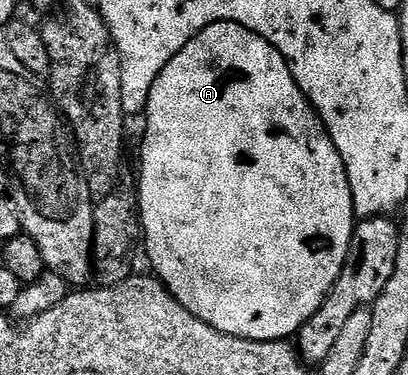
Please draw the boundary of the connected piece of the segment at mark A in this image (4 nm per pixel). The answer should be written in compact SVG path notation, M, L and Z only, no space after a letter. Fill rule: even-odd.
M229 21L214 23L210 27L206 27L197 37L190 39L190 43L186 43L186 47L182 47L182 51L178 51L178 55L174 55L174 59L170 59L170 63L166 63L166 67L162 67L158 79L154 79L154 87L148 96L147 117L148 126L144 129L144 150L140 153L138 196L140 198L140 223L144 227L144 246L148 248L151 272L164 282L164 286L171 291L172 298L178 303L182 303L182 307L186 307L186 311L190 311L190 315L198 315L198 319L202 319L202 323L210 323L210 327L214 327L226 335L234 335L235 337L250 339L251 341L283 341L291 338L291 333L292 336L299 334L300 329L306 323L306 319L310 319L310 315L314 315L314 311L320 309L320 304L328 298L328 292L330 292L334 287L334 283L340 277L342 267L348 258L350 239L352 238L353 231L356 229L358 218L354 211L350 179L346 175L346 167L342 163L342 155L338 155L338 147L334 147L334 143L330 139L322 119L314 111L314 107L308 102L306 95L302 95L298 83L294 83L294 75L290 75L290 67L286 63L286 59L282 59L280 52L269 41L262 39L262 35L258 35L238 23L230 23Z

